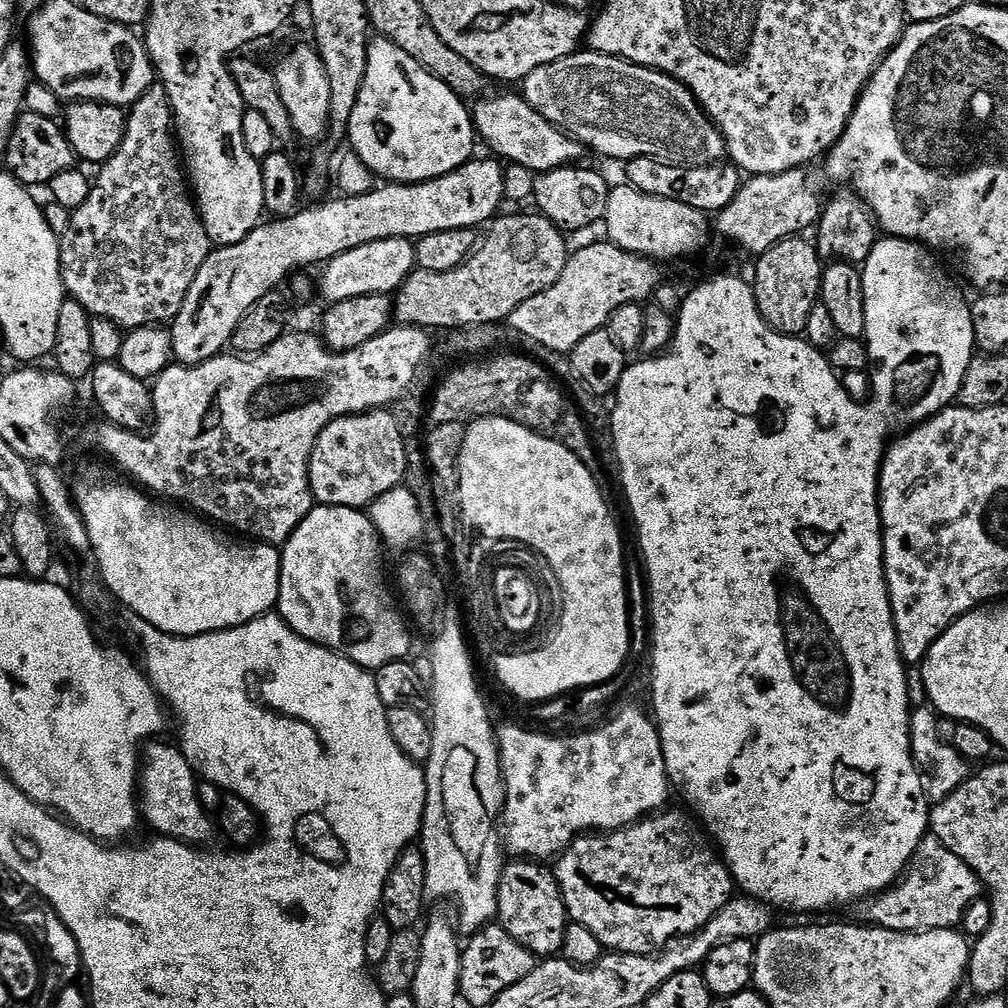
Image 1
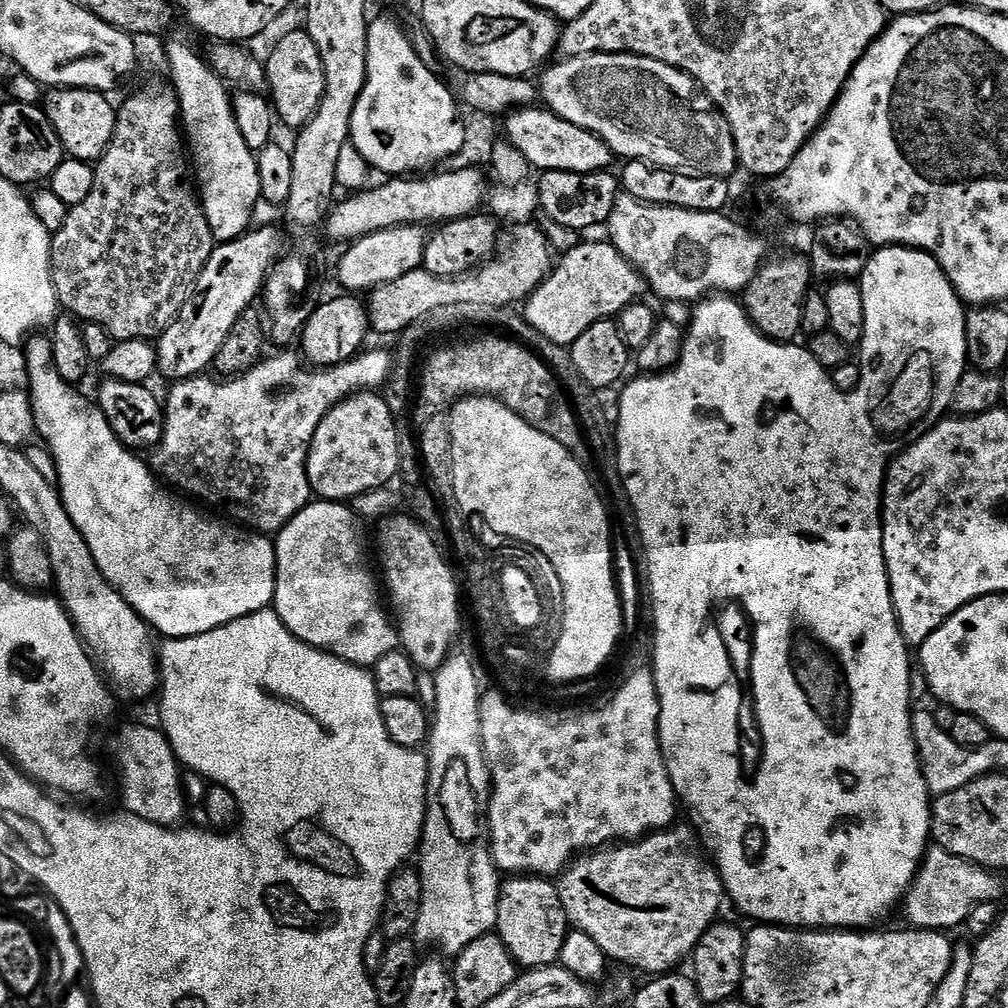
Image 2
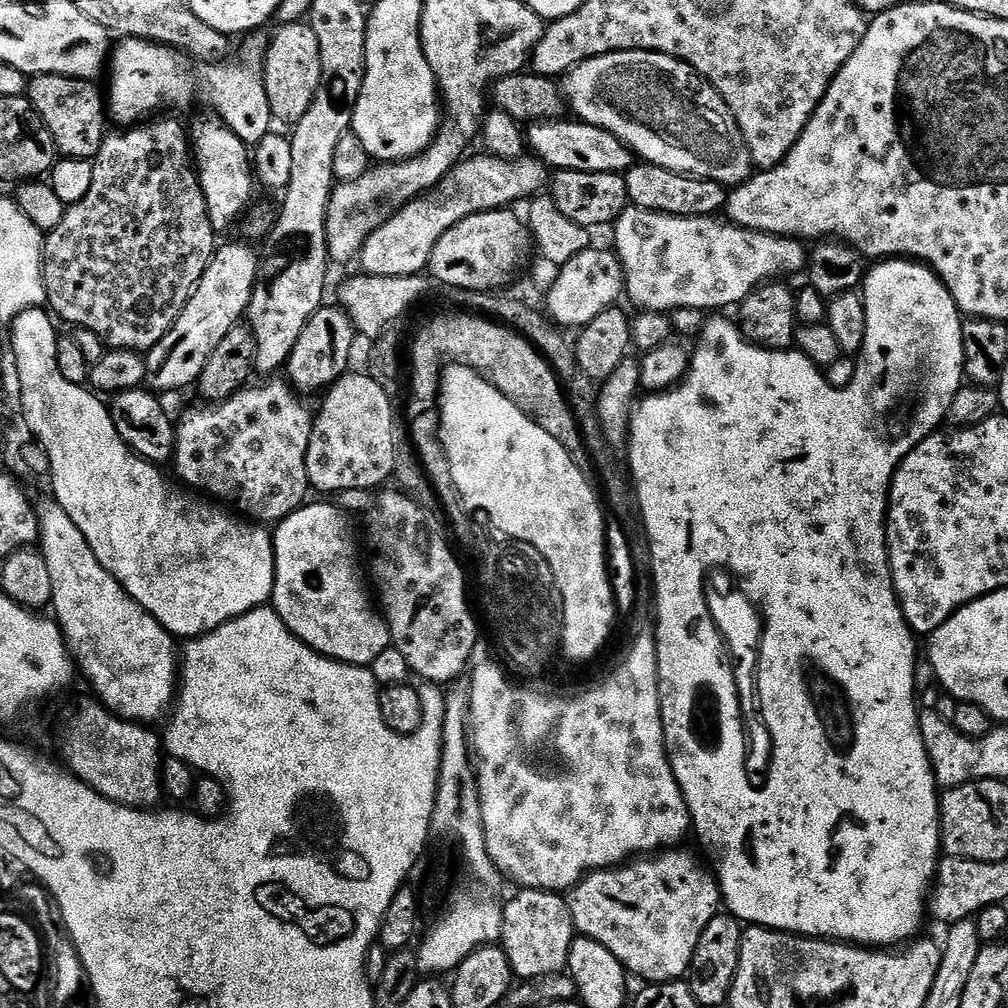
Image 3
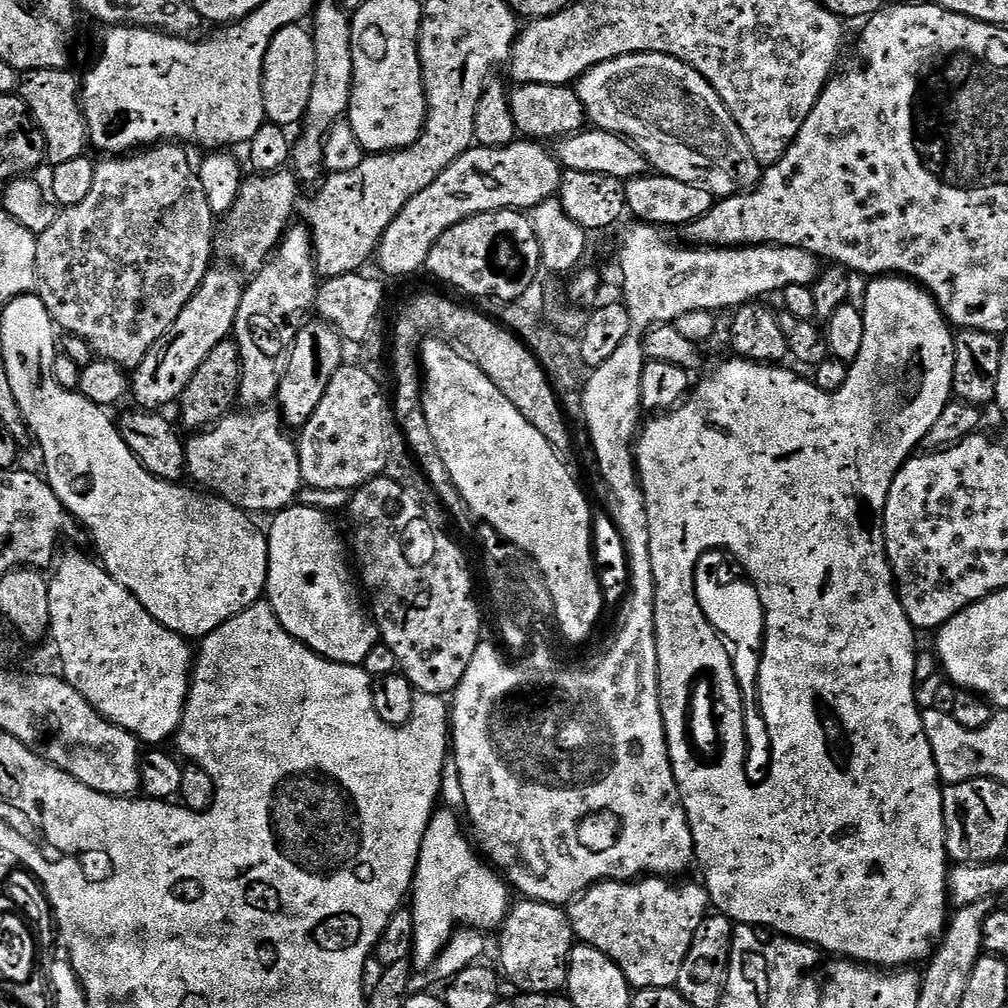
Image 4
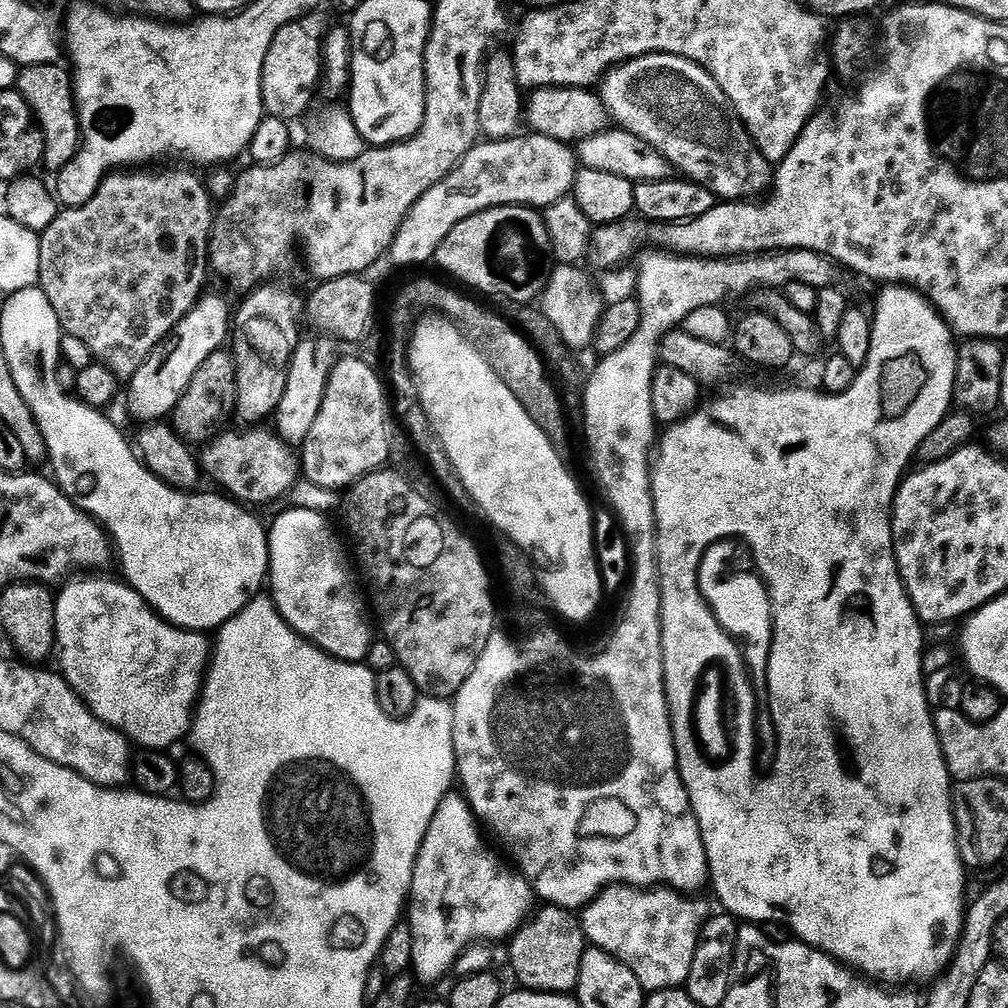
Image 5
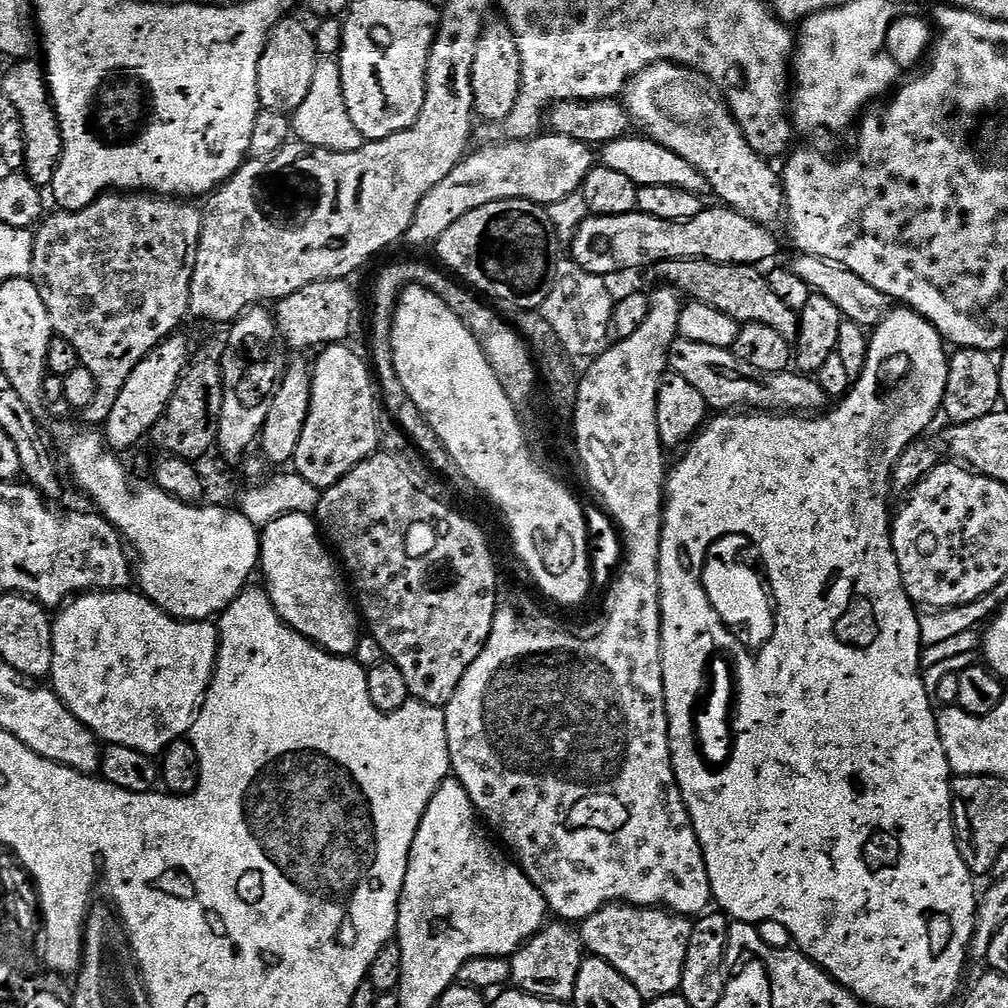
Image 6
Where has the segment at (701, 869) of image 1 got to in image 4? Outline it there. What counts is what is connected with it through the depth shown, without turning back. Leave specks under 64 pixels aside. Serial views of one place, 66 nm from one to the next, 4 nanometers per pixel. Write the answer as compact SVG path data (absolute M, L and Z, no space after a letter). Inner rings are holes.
M641 878L635 882L606 880L593 884L579 900L571 905L572 928L577 941L602 950L626 974L633 989L671 988L679 985L682 968L690 954L694 934L704 917L710 912L710 897L707 888L696 884L684 884L675 888L675 883L664 878Z

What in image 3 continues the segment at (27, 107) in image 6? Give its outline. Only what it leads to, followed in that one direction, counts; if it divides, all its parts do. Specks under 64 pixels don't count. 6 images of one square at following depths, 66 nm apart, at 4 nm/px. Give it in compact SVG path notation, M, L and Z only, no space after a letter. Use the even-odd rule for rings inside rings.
M42 74L28 81L27 98L42 118L46 130L56 143L57 153L72 162L92 162L104 145L106 129L106 96L90 80L79 80L62 74Z

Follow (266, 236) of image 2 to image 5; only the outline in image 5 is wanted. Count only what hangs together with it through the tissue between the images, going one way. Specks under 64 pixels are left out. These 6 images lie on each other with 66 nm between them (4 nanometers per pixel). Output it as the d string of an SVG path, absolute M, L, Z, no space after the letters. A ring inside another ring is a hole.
M205 295L196 301L182 322L173 332L160 341L146 362L133 374L128 388L128 408L132 416L140 422L160 422L171 417L176 403L182 398L186 386L190 386L190 378L198 374L202 362L210 358L210 354L221 351L230 336L230 308L218 296Z

